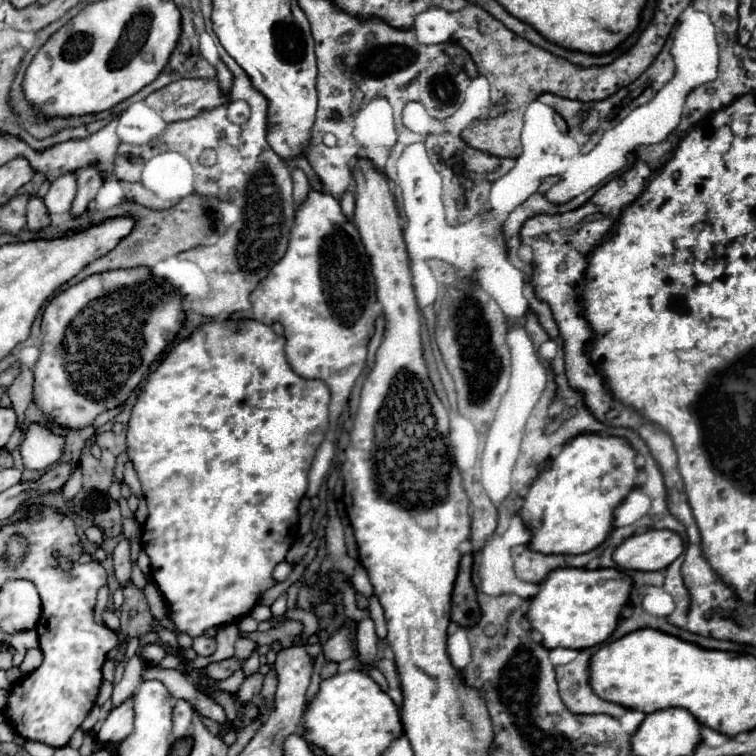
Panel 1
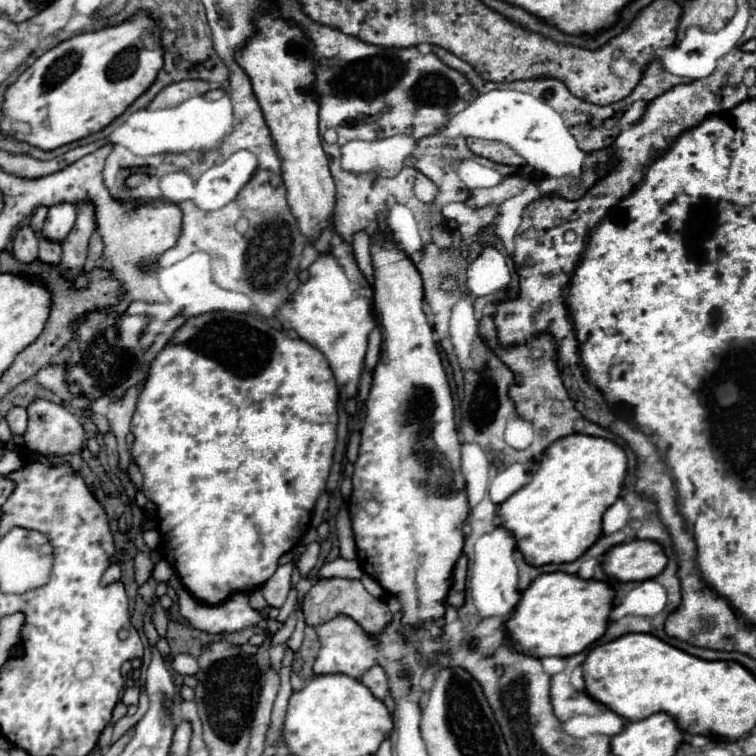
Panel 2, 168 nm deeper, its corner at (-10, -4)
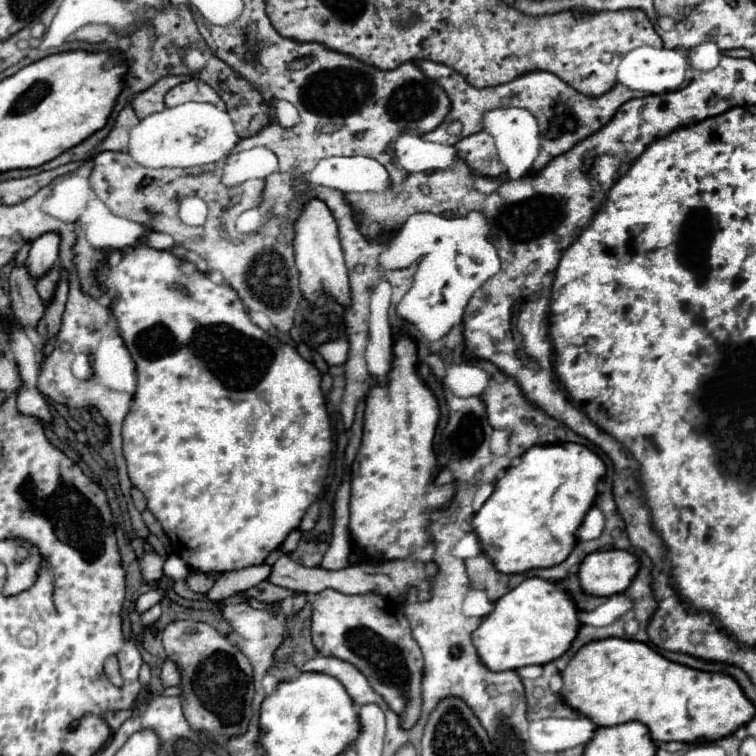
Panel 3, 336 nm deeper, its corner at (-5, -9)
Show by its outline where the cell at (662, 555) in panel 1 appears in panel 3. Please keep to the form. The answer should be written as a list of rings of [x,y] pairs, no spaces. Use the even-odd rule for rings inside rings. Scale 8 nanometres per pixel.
[[[605,549],[589,553],[577,571],[581,589],[587,595],[597,597],[609,597],[623,593],[625,587],[633,581],[633,575],[637,573],[639,561],[627,551],[619,549]]]

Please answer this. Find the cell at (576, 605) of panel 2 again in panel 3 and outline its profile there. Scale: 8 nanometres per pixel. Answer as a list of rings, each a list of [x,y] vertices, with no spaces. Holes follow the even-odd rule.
[[[529,577],[495,601],[493,611],[473,631],[473,647],[489,671],[515,671],[525,665],[545,665],[561,657],[571,647],[577,629],[577,607],[567,591],[551,581]]]

